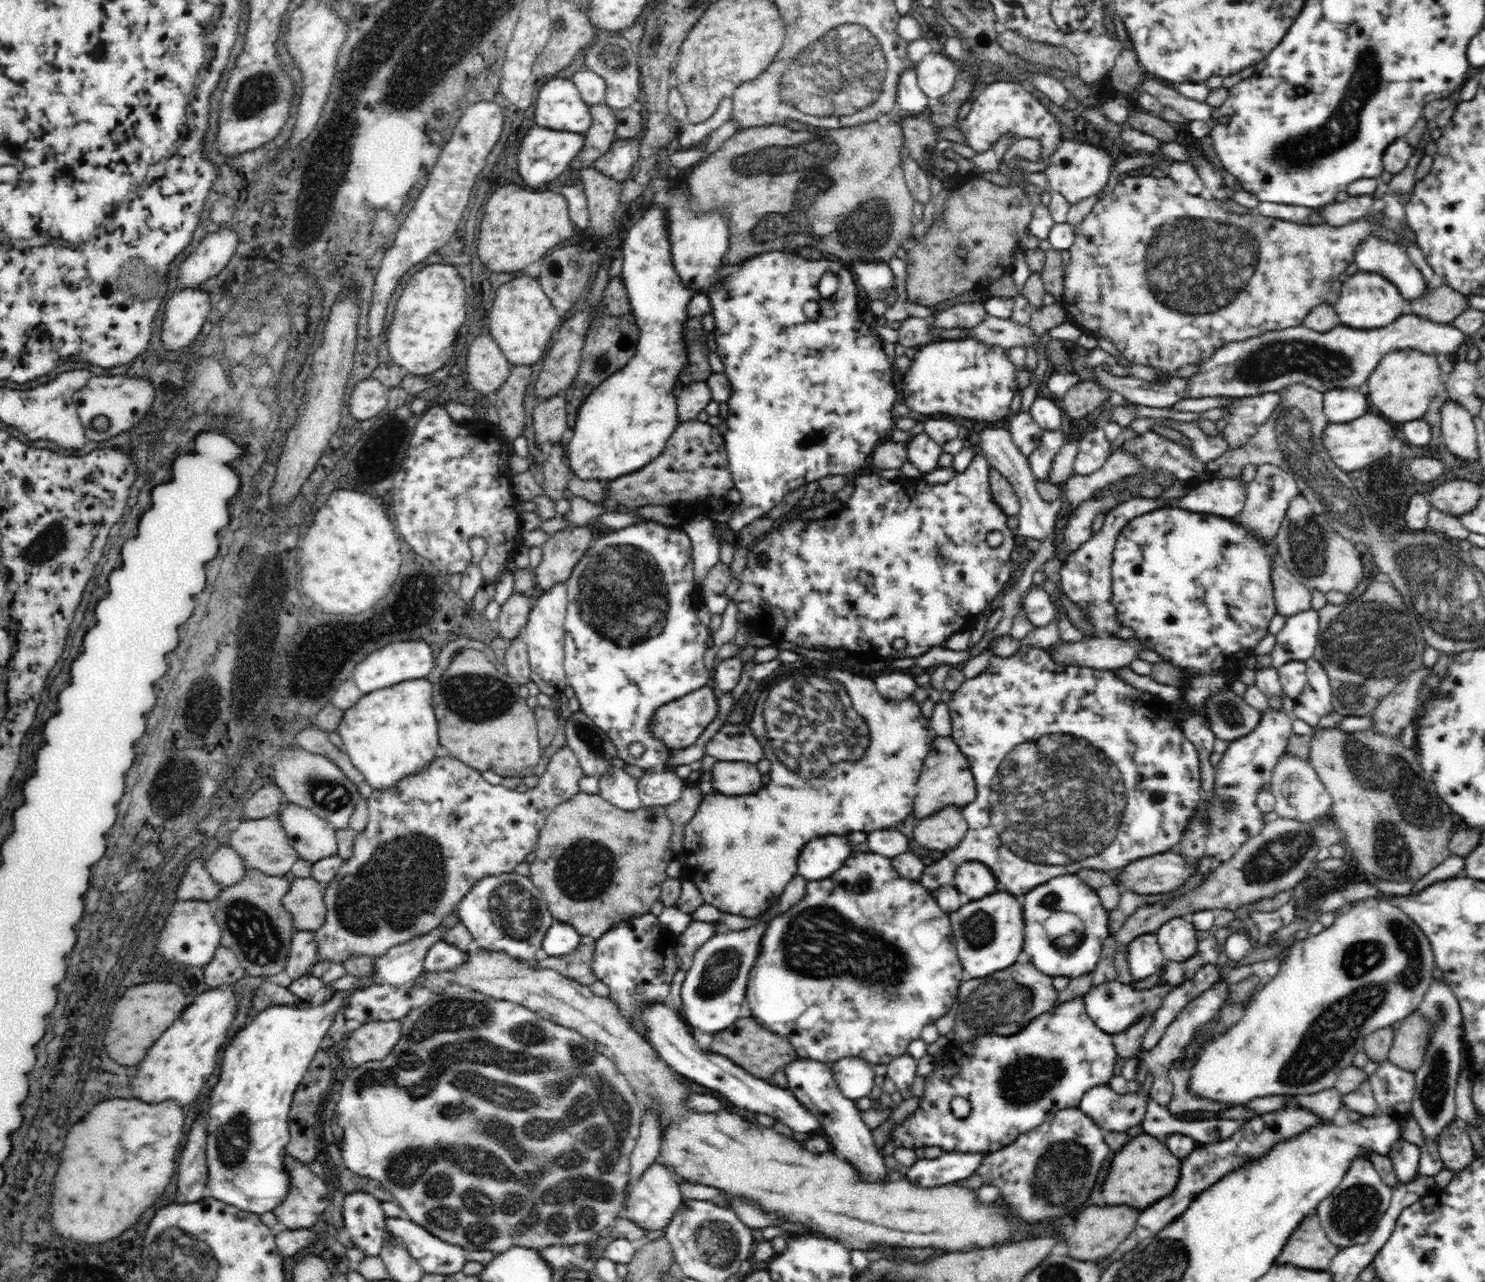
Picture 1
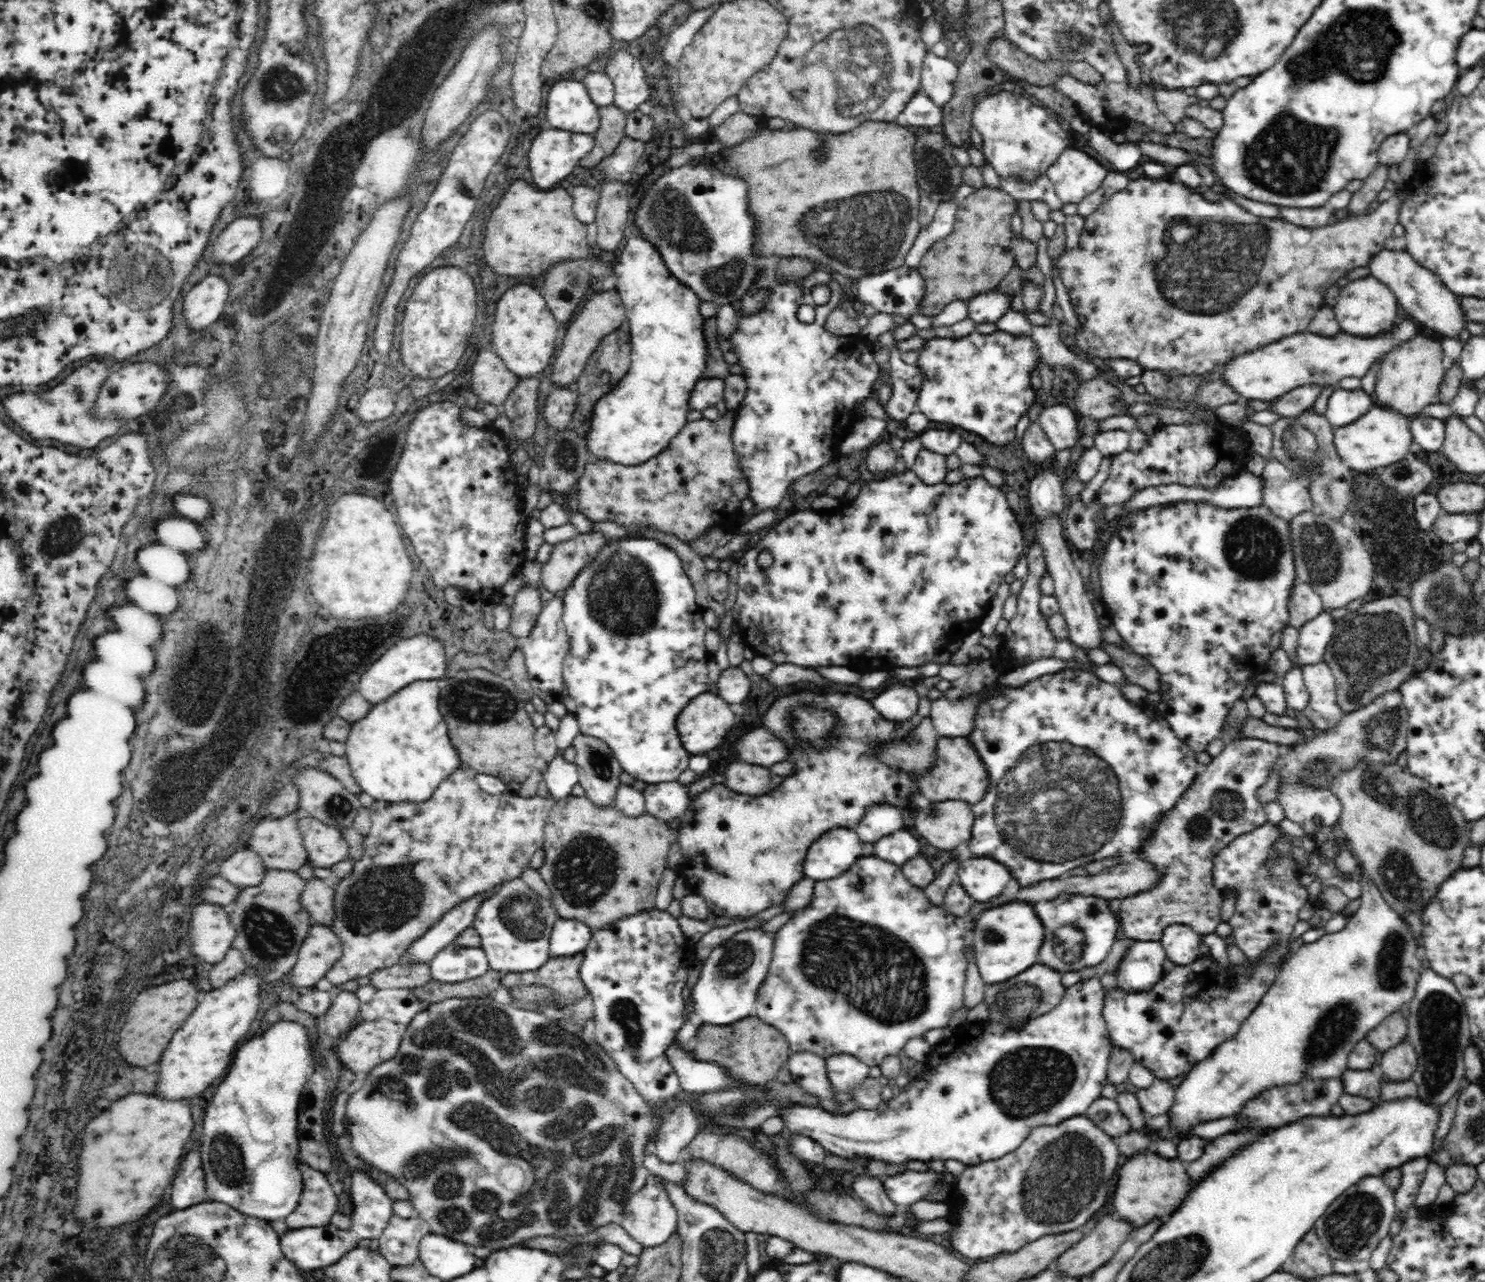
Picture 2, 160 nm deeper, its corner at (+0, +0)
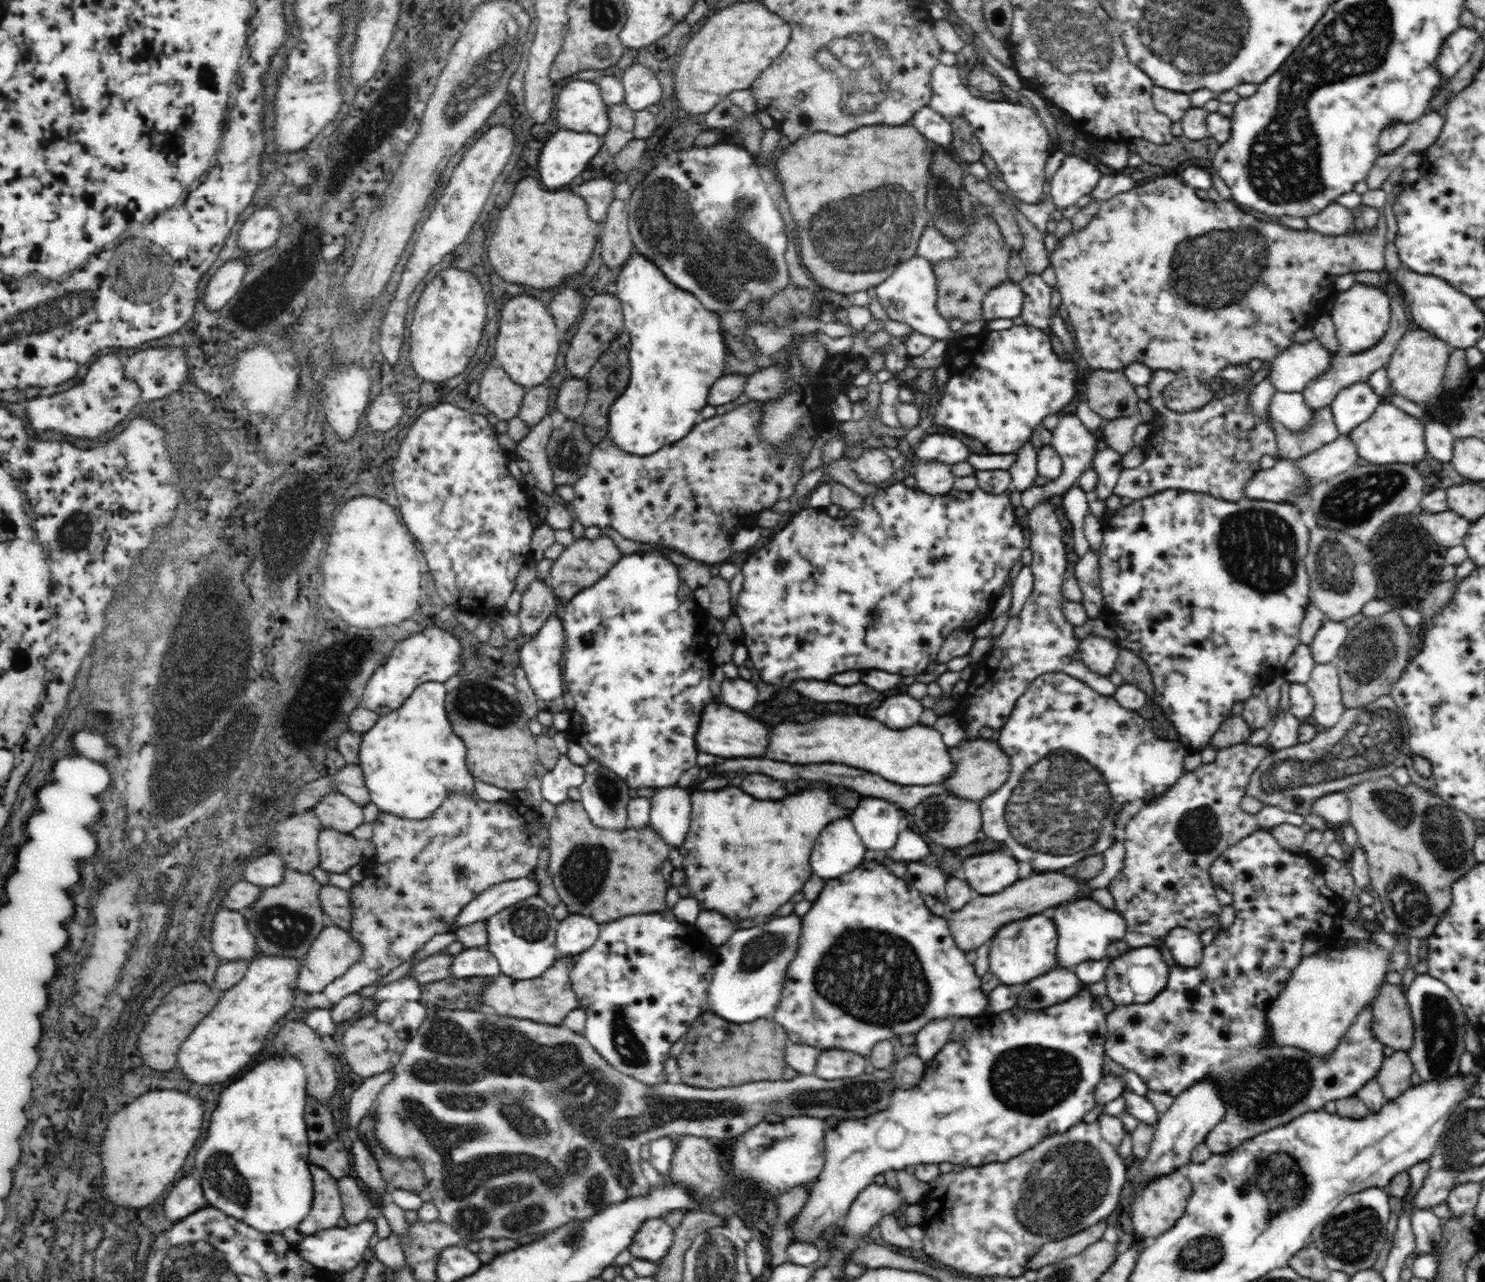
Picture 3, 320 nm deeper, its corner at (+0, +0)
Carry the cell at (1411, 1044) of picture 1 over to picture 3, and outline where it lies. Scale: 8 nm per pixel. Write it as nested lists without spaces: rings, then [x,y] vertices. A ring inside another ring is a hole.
[[[1396,1051],[1383,1060],[1376,1079],[1387,1101],[1393,1101],[1413,1086],[1410,1075],[1414,1071],[1413,1062],[1406,1051]]]

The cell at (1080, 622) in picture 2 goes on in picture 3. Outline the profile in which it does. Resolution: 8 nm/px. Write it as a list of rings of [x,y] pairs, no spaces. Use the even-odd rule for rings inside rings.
[[[1088,636],[1079,642],[1083,663],[1100,677],[1109,678],[1115,670],[1119,648],[1115,641],[1098,636]]]

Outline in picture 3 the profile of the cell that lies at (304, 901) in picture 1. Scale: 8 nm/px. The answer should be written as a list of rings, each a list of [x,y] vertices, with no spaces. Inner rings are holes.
[[[331,884],[322,885],[319,899],[329,923],[344,930],[348,930],[351,927],[352,906],[350,891]]]

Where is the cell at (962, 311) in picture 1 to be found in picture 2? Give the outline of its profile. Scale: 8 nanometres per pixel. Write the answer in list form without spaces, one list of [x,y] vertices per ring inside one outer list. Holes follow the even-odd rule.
[[[997,289],[985,291],[969,302],[969,317],[978,324],[997,323],[1008,312],[1012,312],[1012,299],[1013,295]]]

